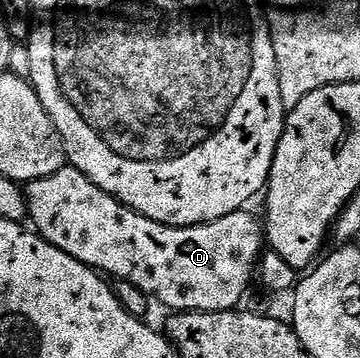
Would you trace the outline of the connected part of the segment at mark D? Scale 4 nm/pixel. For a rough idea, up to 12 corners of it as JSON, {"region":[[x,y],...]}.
{"region":[[70,165],[30,226],[175,313],[236,310],[265,251],[250,210],[138,215]]}

